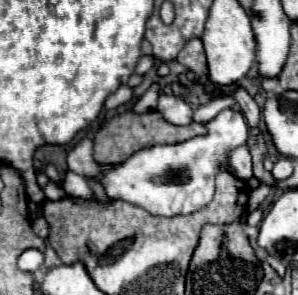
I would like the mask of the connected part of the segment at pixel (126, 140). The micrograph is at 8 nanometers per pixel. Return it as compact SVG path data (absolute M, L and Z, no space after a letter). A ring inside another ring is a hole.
M123 111L109 119L97 133L95 133L95 161L99 165L119 165L127 161L133 153L153 147L153 145L175 145L181 141L187 141L189 137L195 135L205 135L205 125L201 123L189 123L187 127L177 127L167 123L159 113L143 113L143 115L133 115L133 111Z

